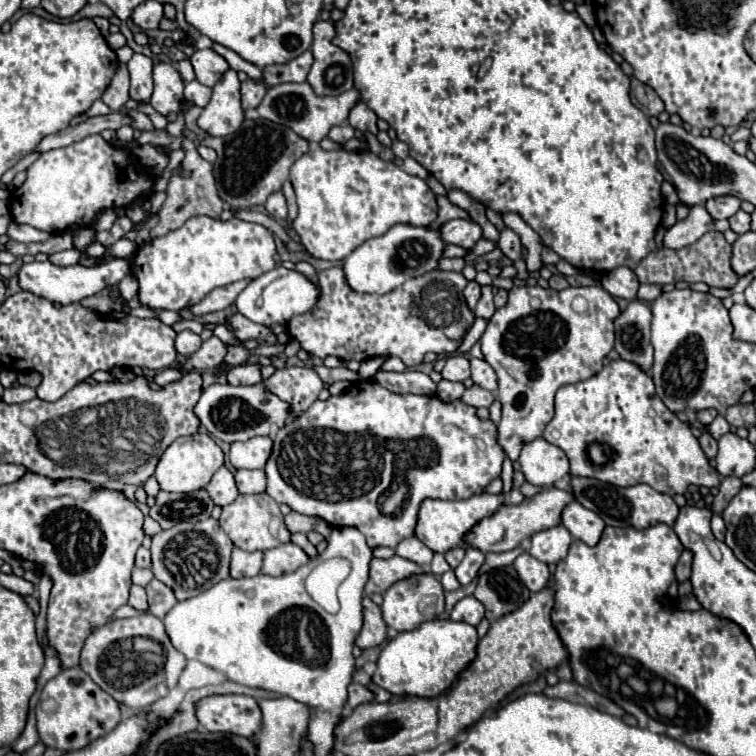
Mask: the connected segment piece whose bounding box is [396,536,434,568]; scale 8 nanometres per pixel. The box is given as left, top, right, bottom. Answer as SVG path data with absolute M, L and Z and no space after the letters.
M410 536L410 538L404 538L398 546L396 546L396 554L406 558L406 560L412 560L416 562L418 566L422 568L428 568L434 552L430 548L426 548L420 540L416 540L416 536Z

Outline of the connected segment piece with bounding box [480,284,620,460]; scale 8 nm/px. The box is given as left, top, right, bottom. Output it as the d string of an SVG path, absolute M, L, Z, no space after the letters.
M594 284L594 286L568 286L564 290L552 290L552 288L542 288L542 286L522 286L522 288L512 288L510 290L510 298L508 304L504 308L498 308L494 312L494 316L490 318L490 324L486 328L486 332L480 338L482 344L482 354L484 360L494 368L496 376L498 376L498 394L500 394L500 402L502 402L502 420L498 422L498 444L502 446L502 450L508 454L510 460L518 460L520 456L520 448L524 444L524 440L534 440L538 436L542 436L546 424L552 420L554 416L554 394L560 386L564 384L572 384L572 382L580 382L586 380L590 376L594 376L596 372L602 370L602 360L608 356L608 352L614 348L614 320L620 316L620 306L616 304L616 300L604 292L602 286Z

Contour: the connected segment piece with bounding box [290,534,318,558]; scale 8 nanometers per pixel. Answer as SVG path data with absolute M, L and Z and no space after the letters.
M292 534L290 540L292 540L296 546L300 546L300 548L308 554L308 558L318 558L318 550L316 550L316 546L312 546L312 544L308 542L306 534Z

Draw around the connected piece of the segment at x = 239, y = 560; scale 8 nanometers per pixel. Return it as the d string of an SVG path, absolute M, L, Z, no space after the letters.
M240 548L232 550L232 560L230 560L230 576L256 576L260 574L262 568L262 552L246 552Z

